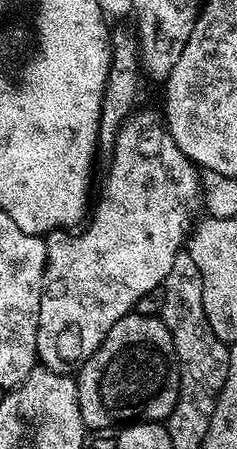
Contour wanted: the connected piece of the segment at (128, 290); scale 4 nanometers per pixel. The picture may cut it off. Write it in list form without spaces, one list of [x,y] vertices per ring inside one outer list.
[[[137,111],[135,114],[128,116],[119,132],[116,133],[116,139],[111,145],[112,148],[112,165],[108,168],[108,177],[104,180],[104,193],[100,196],[100,201],[96,204],[96,213],[87,221],[88,229],[81,236],[72,236],[69,240],[52,240],[47,241],[48,246],[48,263],[44,270],[44,293],[42,294],[42,302],[40,303],[40,313],[38,314],[38,334],[36,335],[36,354],[39,363],[50,369],[51,372],[71,373],[73,370],[79,369],[80,365],[85,364],[94,354],[94,350],[98,350],[98,346],[102,346],[102,342],[106,338],[106,334],[110,334],[110,326],[114,326],[114,322],[118,322],[123,316],[129,315],[135,309],[138,298],[142,298],[142,294],[150,294],[150,290],[161,287],[166,278],[166,274],[170,274],[170,266],[174,266],[174,258],[181,255],[182,249],[186,244],[186,229],[189,224],[186,220],[188,207],[198,201],[202,196],[202,176],[195,164],[186,158],[186,154],[182,154],[182,150],[178,150],[178,146],[174,142],[174,138],[168,133],[167,127],[162,123],[159,115],[151,116],[148,112]]]

